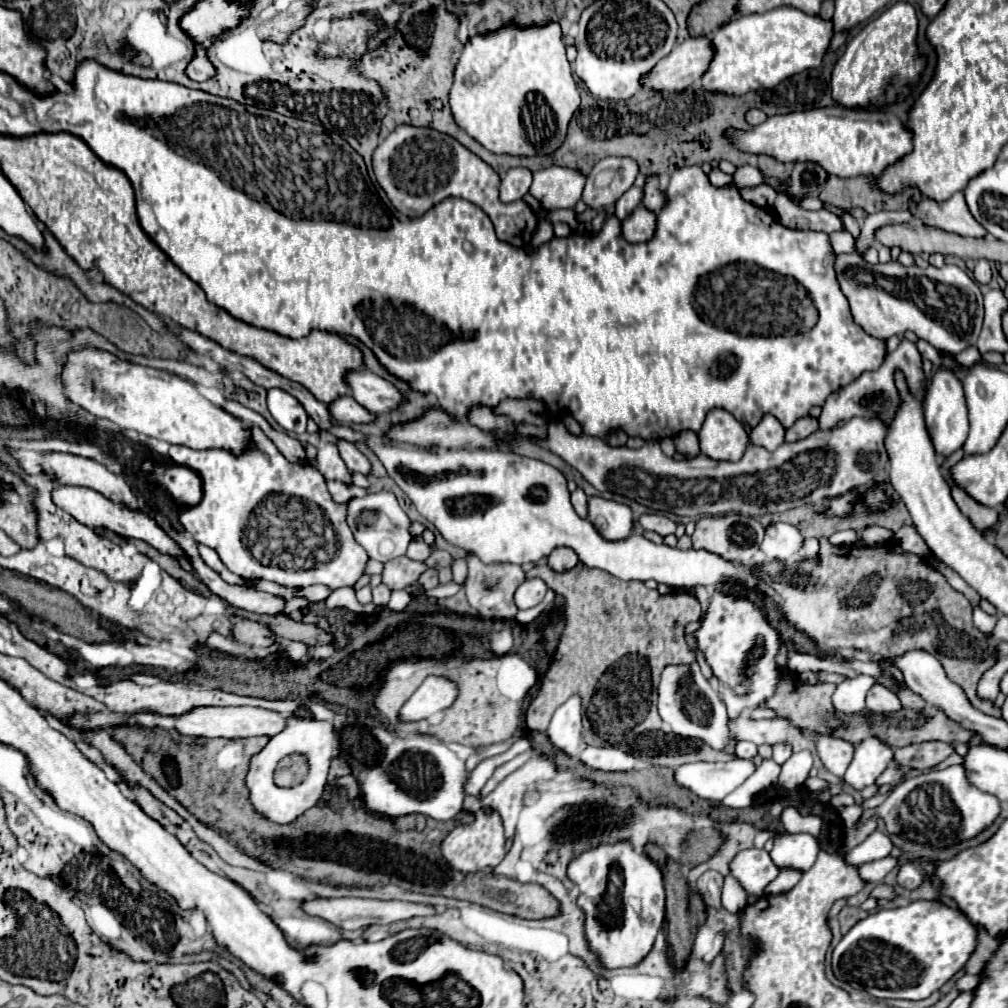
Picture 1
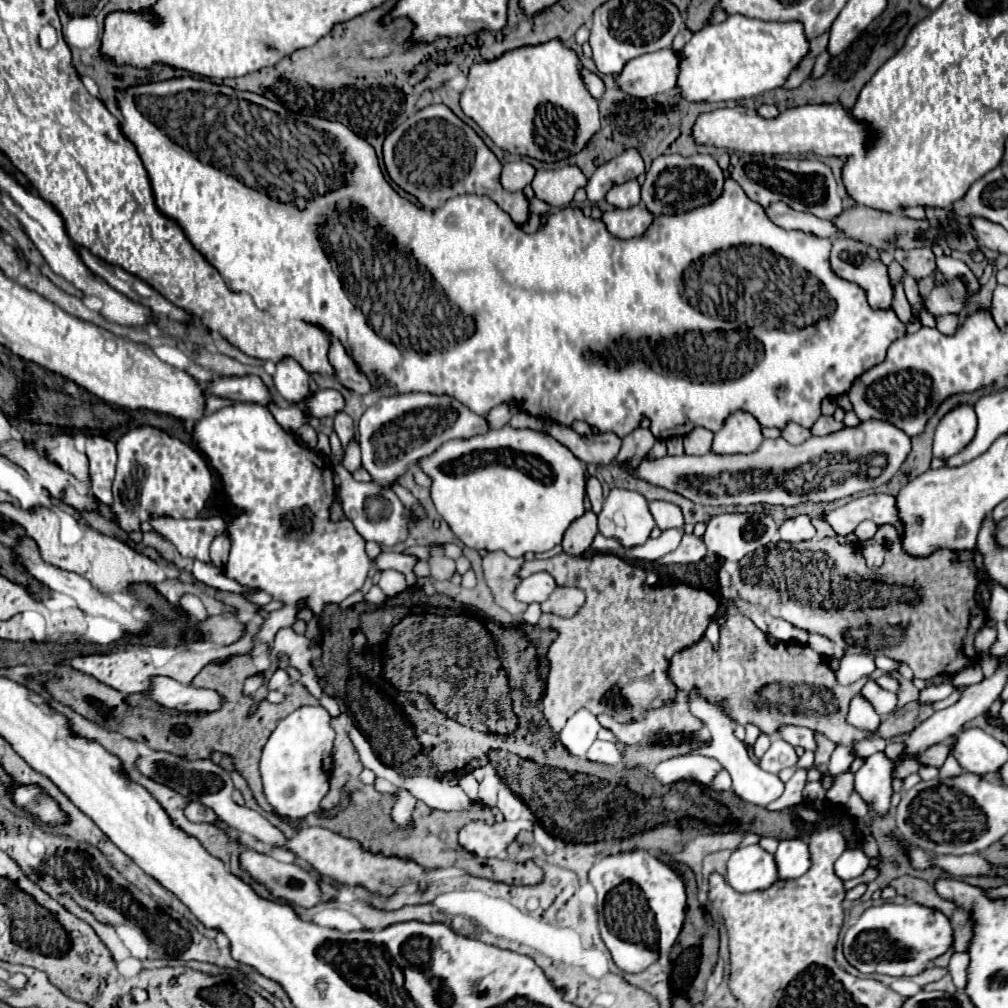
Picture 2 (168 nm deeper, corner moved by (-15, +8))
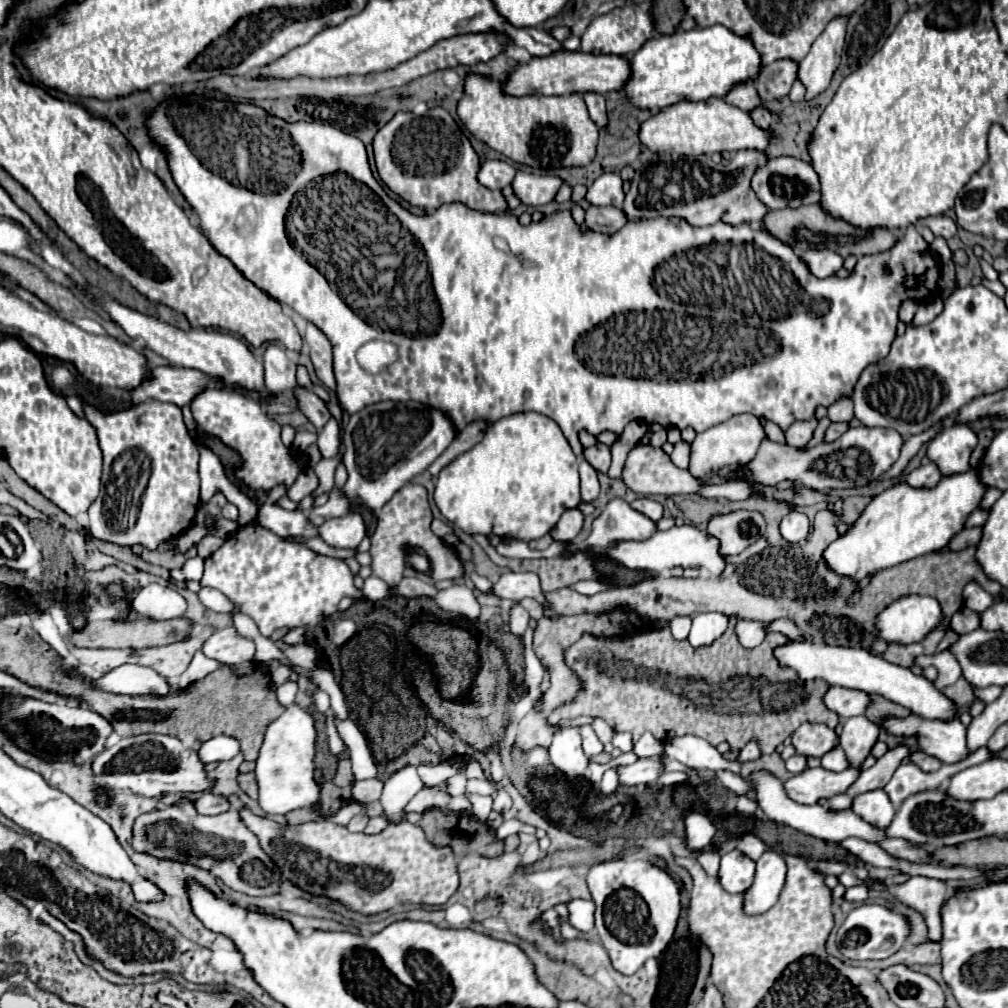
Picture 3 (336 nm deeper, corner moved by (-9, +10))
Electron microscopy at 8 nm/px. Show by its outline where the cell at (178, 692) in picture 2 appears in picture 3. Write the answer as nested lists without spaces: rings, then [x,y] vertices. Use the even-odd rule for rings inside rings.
[[[122,664],[114,670],[102,674],[100,678],[90,682],[98,690],[114,692],[114,694],[154,694],[154,696],[166,696],[170,692],[170,684],[164,676],[160,676],[156,670],[138,666],[138,664]]]

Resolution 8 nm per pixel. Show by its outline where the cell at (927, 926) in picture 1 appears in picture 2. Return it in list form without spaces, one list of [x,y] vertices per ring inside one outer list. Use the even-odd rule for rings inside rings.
[[[916,902],[910,904],[880,904],[868,908],[860,920],[844,936],[846,960],[864,974],[886,974],[886,976],[918,976],[932,960],[946,954],[954,946],[954,930],[940,910],[928,908]]]

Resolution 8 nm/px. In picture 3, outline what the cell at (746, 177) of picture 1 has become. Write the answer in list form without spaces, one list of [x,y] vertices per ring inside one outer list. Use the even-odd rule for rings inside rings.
[[[788,156],[772,158],[764,168],[756,170],[756,174],[752,178],[752,190],[772,210],[798,208],[802,204],[820,202],[820,182],[818,182],[818,174],[814,172],[814,168],[804,160],[796,160],[796,158],[788,158]]]

